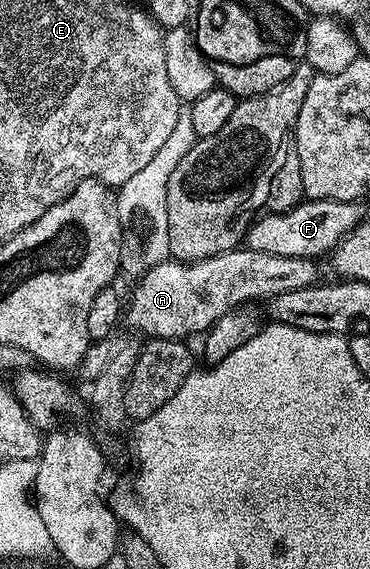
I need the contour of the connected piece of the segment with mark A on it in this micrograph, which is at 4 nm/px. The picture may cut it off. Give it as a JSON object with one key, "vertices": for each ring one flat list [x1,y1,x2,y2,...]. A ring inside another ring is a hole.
{"vertices":[[248,249,224,251,194,263,162,261,136,280,137,288,130,299,128,296,123,319,135,330,146,331,149,339,185,341,190,338,188,335,200,336,208,331,219,317,248,304,245,303,248,299,267,301,279,293,291,293,291,289,303,289,318,282,317,265,312,259,279,257]]}

